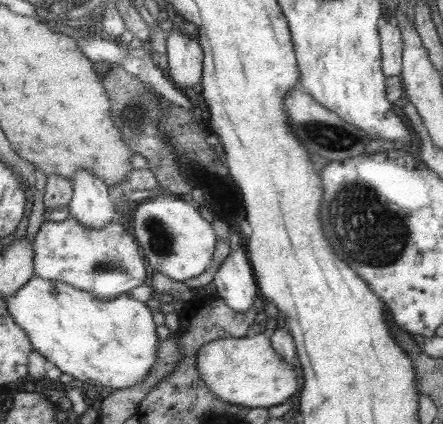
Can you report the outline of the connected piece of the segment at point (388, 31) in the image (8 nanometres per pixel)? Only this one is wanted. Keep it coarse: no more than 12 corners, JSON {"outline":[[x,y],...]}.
{"outline":[[387,18],[380,26],[382,73],[402,70],[402,33]]}

